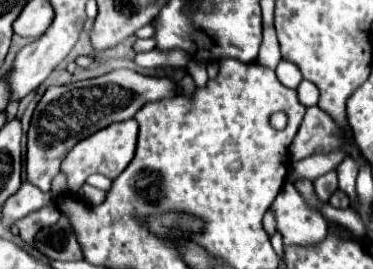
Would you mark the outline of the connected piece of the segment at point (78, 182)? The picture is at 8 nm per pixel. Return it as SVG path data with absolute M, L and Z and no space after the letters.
M135 119L113 123L97 131L89 139L79 141L77 147L63 161L63 173L67 173L67 179L69 179L69 191L77 193L91 173L101 173L109 179L119 177L125 171L125 167L131 163L135 155L135 145L137 145L137 121Z

